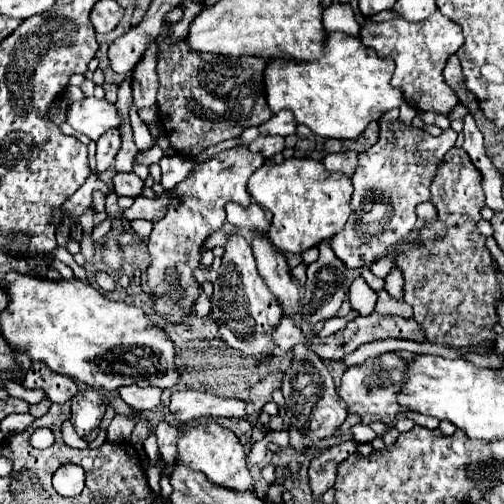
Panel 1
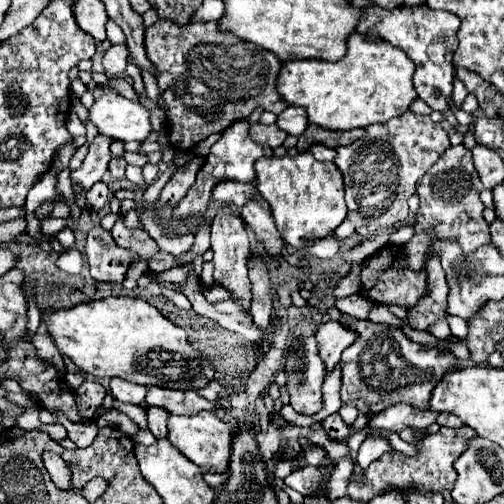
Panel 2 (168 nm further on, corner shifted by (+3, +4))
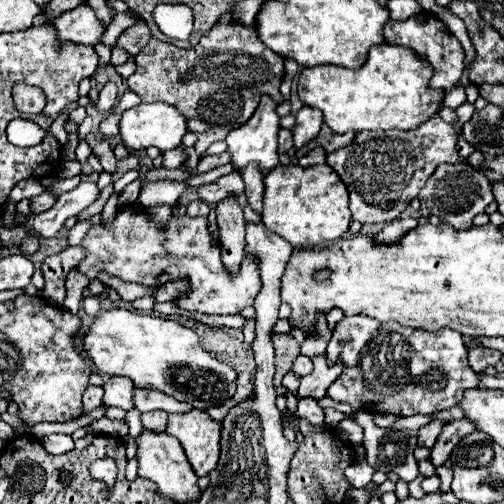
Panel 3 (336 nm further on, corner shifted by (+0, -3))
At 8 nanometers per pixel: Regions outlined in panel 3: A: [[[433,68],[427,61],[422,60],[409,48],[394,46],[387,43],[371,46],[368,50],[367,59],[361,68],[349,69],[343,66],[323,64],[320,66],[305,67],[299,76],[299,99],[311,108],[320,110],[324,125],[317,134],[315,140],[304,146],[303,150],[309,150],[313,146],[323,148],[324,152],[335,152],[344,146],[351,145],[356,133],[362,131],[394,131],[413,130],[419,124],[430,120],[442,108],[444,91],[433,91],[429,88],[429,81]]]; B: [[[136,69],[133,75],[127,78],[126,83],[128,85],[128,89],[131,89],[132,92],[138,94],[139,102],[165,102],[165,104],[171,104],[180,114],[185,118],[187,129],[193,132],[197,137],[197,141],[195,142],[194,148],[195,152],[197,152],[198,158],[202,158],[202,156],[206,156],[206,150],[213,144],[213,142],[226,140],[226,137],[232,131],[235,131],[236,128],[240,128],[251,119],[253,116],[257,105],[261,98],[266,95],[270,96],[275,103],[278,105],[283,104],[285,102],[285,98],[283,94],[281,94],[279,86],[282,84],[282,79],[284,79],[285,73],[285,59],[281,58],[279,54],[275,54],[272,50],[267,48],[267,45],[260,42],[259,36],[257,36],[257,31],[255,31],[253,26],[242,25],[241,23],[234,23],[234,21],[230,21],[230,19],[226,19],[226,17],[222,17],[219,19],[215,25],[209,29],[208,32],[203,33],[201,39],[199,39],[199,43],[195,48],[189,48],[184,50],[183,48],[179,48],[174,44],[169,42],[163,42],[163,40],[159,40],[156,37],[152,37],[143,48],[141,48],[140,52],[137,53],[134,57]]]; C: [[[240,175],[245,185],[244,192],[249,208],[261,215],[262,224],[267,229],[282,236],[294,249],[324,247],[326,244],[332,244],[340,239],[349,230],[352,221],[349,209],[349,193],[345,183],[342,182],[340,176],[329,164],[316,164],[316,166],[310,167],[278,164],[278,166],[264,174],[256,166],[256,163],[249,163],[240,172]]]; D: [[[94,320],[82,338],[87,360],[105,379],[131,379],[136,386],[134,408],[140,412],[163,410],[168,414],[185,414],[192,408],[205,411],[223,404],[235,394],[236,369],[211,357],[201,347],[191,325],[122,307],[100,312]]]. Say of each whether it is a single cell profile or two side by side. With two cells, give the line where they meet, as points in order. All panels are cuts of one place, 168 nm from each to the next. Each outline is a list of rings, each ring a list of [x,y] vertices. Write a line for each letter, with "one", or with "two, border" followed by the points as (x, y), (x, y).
A: two, border (324, 125), (326, 124), (339, 134), (350, 130), (356, 132)
B: one
C: two, border (265, 174), (263, 176), (263, 206), (261, 215)
D: two, border (136, 388), (152, 388), (161, 391), (175, 399), (186, 401), (192, 407)

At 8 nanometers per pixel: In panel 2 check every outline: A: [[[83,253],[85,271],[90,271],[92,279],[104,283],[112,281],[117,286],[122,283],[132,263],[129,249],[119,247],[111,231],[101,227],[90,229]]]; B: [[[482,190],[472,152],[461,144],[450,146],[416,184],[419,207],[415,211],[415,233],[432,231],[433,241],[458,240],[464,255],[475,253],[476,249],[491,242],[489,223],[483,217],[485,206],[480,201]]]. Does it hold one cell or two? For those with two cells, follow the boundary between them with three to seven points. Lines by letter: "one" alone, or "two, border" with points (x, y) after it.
A: one
B: one

